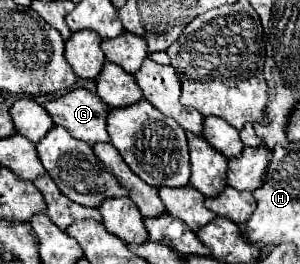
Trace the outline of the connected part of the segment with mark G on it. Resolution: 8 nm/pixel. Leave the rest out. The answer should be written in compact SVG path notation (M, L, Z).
M75 88L47 104L43 108L51 114L57 126L69 130L69 134L87 144L107 142L105 118L109 108L97 94L91 94L85 88Z

